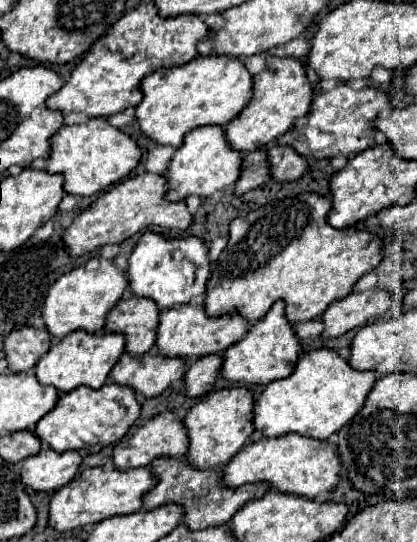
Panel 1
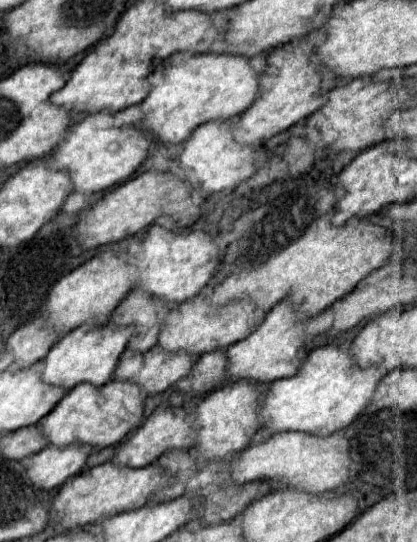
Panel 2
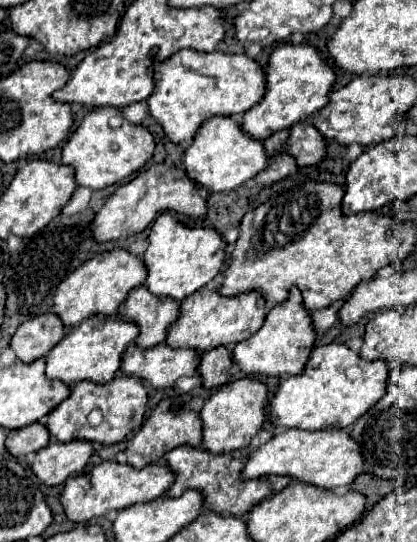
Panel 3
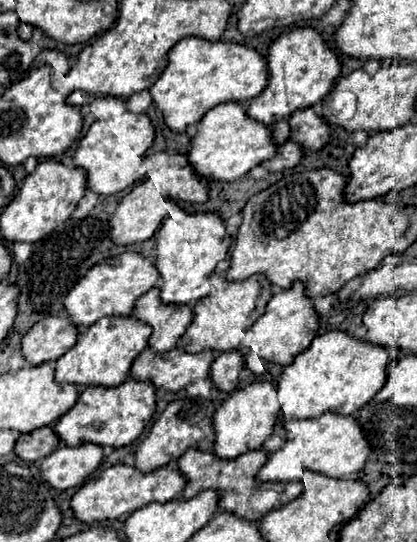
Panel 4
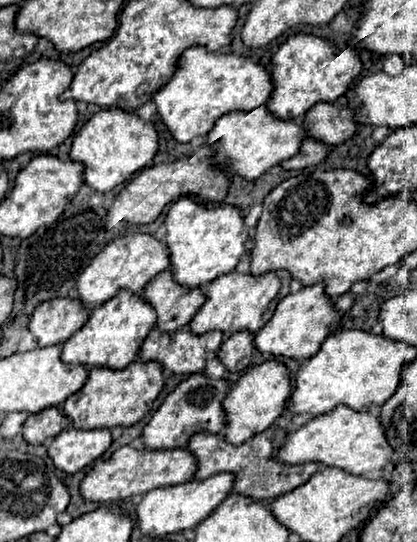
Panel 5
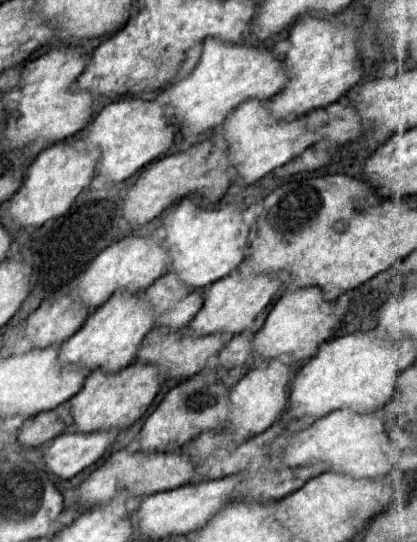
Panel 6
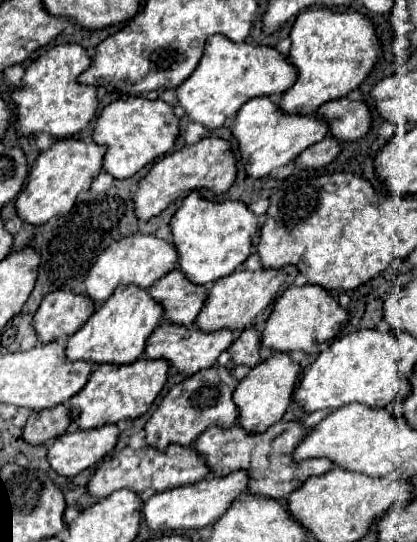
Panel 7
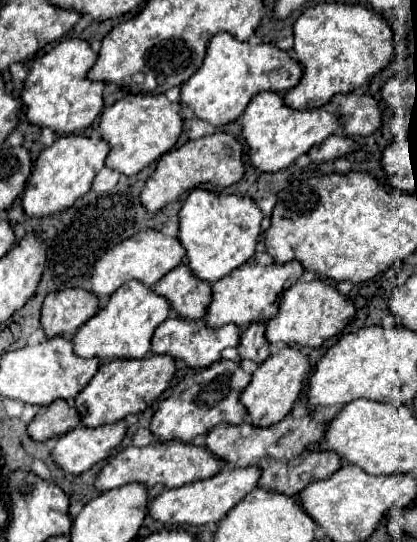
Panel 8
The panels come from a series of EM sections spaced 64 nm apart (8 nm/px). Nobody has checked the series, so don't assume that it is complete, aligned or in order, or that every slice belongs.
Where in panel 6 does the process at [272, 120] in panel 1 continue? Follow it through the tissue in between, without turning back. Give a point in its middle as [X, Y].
[323, 62]

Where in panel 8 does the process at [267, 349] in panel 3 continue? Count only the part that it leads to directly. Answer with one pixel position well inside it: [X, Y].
[310, 314]

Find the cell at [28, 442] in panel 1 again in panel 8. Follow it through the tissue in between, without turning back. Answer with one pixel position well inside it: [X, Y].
[51, 422]

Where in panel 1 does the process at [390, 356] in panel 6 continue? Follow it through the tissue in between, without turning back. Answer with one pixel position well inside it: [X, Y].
[324, 391]

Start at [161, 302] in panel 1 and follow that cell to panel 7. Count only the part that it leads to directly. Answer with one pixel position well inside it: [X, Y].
[213, 239]

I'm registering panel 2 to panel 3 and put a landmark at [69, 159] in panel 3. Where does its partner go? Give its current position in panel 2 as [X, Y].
[69, 159]

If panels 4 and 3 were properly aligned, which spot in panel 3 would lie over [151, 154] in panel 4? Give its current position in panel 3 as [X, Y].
[155, 162]

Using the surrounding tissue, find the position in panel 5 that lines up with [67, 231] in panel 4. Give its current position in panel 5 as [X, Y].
[56, 229]

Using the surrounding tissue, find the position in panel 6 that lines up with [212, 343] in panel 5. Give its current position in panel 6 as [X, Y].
[205, 349]

